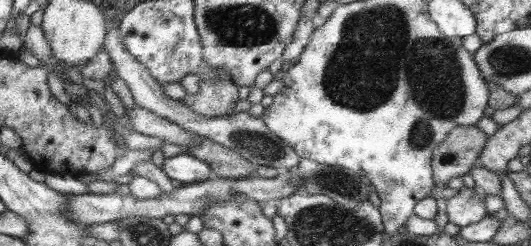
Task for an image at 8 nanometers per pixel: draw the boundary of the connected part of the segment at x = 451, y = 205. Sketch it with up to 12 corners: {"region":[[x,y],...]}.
{"region":[[463,187],[446,199],[448,223],[459,228],[486,217],[481,194]]}

